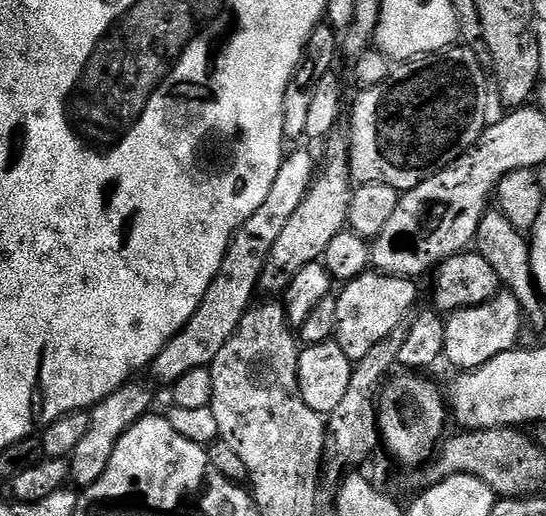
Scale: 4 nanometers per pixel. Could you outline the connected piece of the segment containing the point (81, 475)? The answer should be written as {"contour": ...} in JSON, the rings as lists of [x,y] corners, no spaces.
{"contour":[[[139,381],[127,382],[121,388],[117,388],[117,392],[105,396],[105,400],[91,407],[89,428],[85,432],[85,437],[78,442],[77,448],[73,448],[69,459],[71,463],[70,481],[76,482],[74,483],[76,487],[86,488],[97,480],[101,480],[101,476],[105,476],[105,468],[109,468],[109,459],[113,457],[113,448],[117,448],[117,440],[121,440],[121,436],[125,436],[125,432],[133,428],[137,420],[148,417],[150,410],[147,409],[150,408],[155,394],[145,383]]]}

